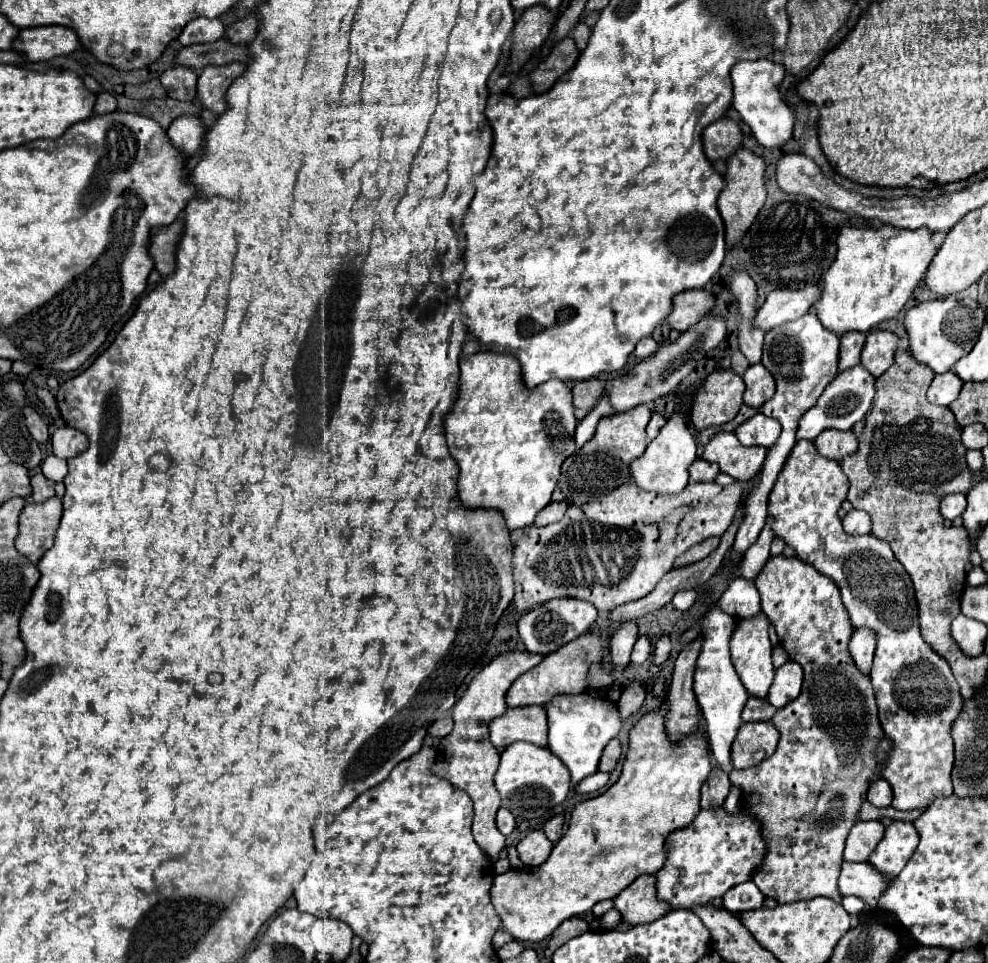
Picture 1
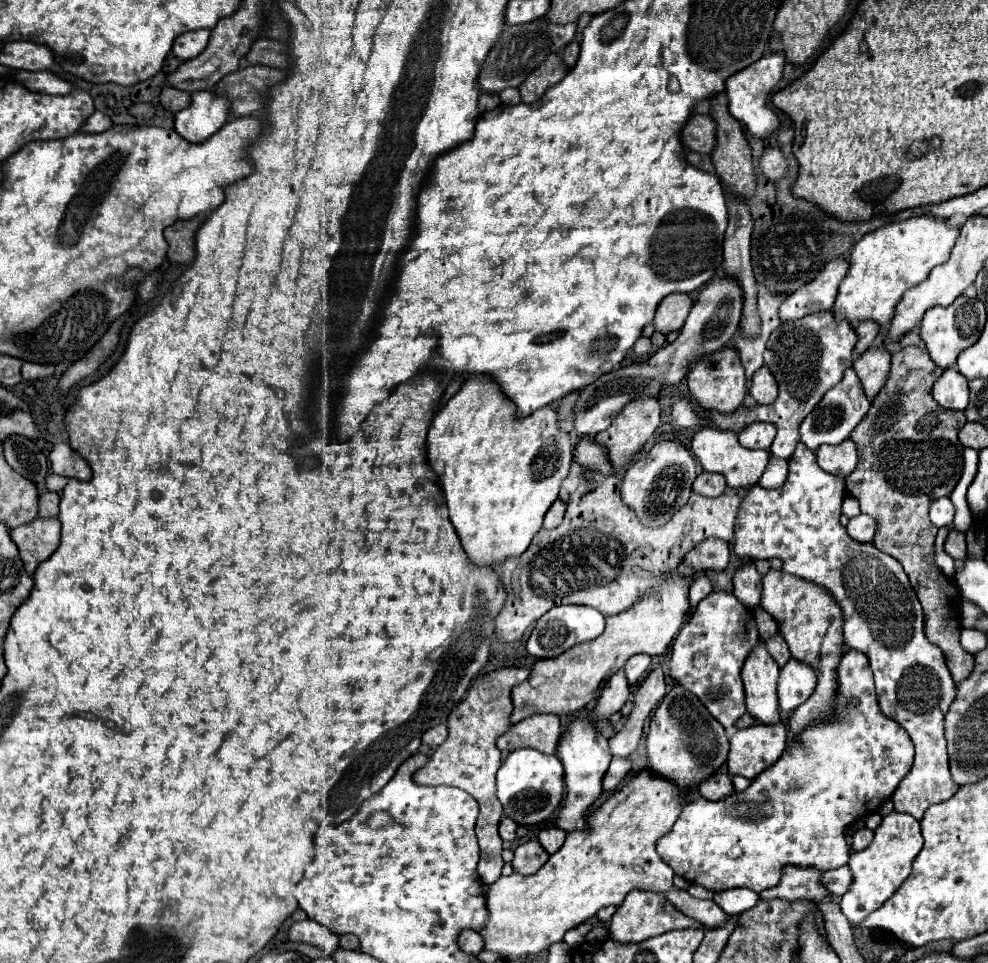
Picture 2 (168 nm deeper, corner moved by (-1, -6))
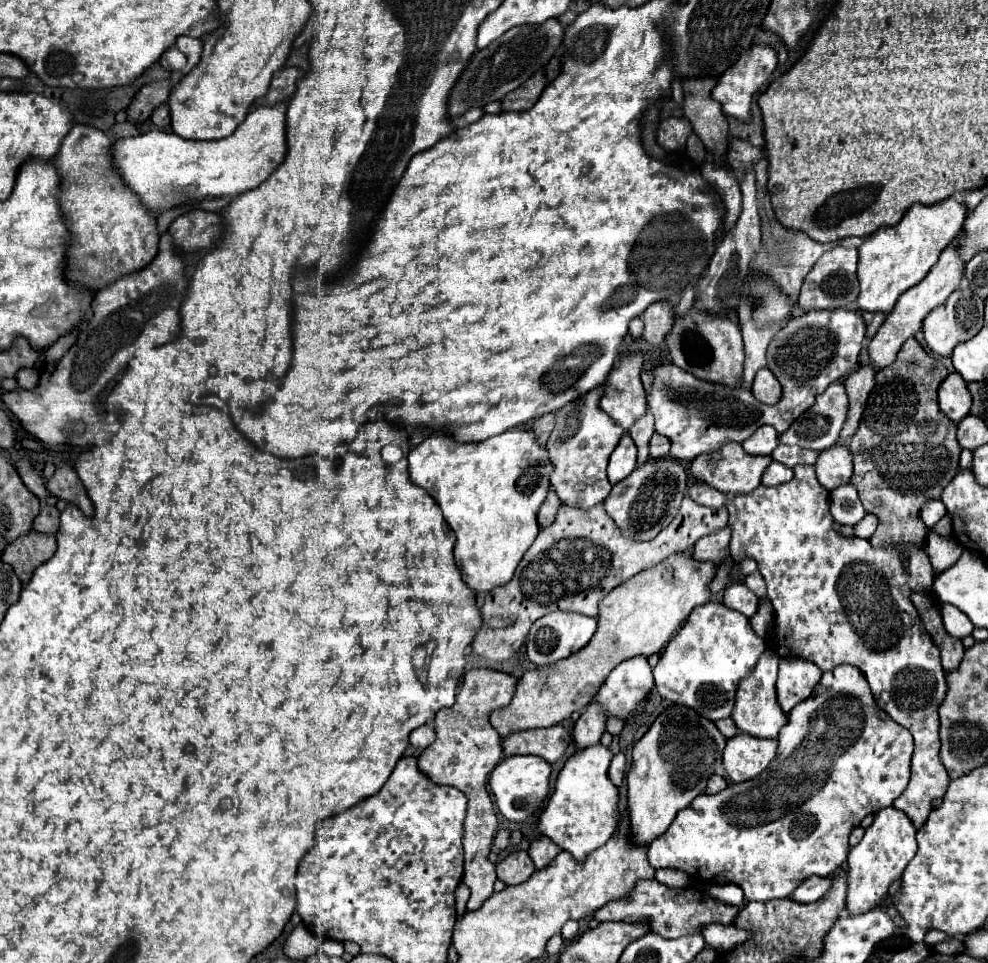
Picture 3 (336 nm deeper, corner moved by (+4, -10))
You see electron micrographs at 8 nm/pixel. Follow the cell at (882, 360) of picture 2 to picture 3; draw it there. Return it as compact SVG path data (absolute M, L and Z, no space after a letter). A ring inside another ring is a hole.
M863 366L857 372L849 374L845 380L845 390L849 396L849 416L845 420L845 428L841 430L841 440L837 444L845 444L857 432L861 414L867 404L867 396L875 386L875 370L871 366Z

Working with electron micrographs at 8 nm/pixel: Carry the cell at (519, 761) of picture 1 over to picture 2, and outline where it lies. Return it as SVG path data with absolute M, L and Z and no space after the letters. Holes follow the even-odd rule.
M514 750L506 756L496 774L498 800L504 806L504 814L522 826L548 820L564 798L564 770L558 756L548 756L538 750Z

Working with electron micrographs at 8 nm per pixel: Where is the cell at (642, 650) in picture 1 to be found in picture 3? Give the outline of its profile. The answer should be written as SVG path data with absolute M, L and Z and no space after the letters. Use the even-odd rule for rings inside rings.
M635 656L621 662L595 694L595 702L605 710L607 718L627 722L633 718L635 708L653 690L653 672L645 656Z

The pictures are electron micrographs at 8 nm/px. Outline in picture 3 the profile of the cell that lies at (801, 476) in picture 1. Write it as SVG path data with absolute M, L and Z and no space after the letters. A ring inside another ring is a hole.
M795 466L795 478L787 484L779 484L779 486L759 486L755 488L753 492L749 494L741 494L741 496L735 496L733 502L729 502L729 526L733 528L733 536L731 536L731 558L735 562L743 560L745 556L753 556L759 564L759 572L763 574L765 582L767 582L767 596L773 604L773 612L775 612L775 620L773 620L773 628L767 636L767 642L773 650L779 650L779 646L785 642L789 646L789 650L799 656L799 658L805 658L805 660L811 660L813 664L817 664L823 672L827 670L833 670L835 666L839 664L851 664L855 668L859 668L869 686L871 686L871 692L877 700L877 704L901 726L905 726L913 738L915 738L915 752L913 752L913 758L911 758L911 782L909 786L905 788L905 792L893 802L895 808L903 810L915 824L915 828L921 828L933 808L933 800L937 798L943 798L943 794L947 792L947 786L949 786L949 776L945 772L945 766L941 764L939 760L939 748L941 748L941 742L939 742L939 714L937 714L937 708L939 704L943 702L945 694L947 694L947 682L945 682L945 672L941 668L941 658L939 658L939 650L935 648L931 636L925 632L923 628L923 622L919 620L917 612L915 612L915 606L911 604L911 592L925 592L925 590L931 590L931 584L933 584L933 568L931 568L931 562L929 562L929 556L925 554L925 550L921 548L919 550L919 560L913 558L913 554L903 548L903 558L901 558L901 552L899 548L895 546L887 546L887 548L873 548L867 540L861 540L861 538L843 538L839 536L833 528L831 528L831 512L829 512L829 492L817 482L817 476L815 476L815 468L813 466Z

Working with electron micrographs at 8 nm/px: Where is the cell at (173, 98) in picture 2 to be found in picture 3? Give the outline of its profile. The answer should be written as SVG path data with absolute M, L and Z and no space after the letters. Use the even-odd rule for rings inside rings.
M161 104L161 106L157 106L157 108L153 110L153 114L151 114L151 122L153 122L155 126L159 126L159 128L167 128L167 126L169 126L171 116L169 116L169 108L167 108L167 104Z

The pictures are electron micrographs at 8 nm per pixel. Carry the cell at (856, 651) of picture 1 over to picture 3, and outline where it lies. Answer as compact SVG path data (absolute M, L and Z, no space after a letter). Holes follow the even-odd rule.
M837 666L831 672L825 672L821 676L821 680L817 682L817 686L813 690L813 696L809 696L809 700L803 700L801 704L797 704L789 712L789 722L785 724L785 728L781 728L777 742L779 742L777 760L773 760L769 764L769 768L765 772L761 772L757 778L753 778L749 782L741 782L741 784L729 784L725 790L721 790L717 794L701 794L701 796L697 796L697 800L693 800L693 804L689 804L689 808L683 808L677 814L677 820L673 820L673 828L669 828L669 832L665 832L665 836L661 836L661 840L653 840L653 844L649 844L647 856L649 856L651 866L653 868L683 870L691 878L707 882L707 884L729 884L729 882L733 882L733 884L743 888L747 902L751 902L751 900L767 902L767 900L775 900L775 898L787 898L801 884L801 880L805 880L807 876L813 876L813 874L831 876L847 860L851 830L855 826L859 826L867 814L875 814L881 808L891 806L895 802L895 798L899 798L909 784L913 736L903 726L893 722L875 704L865 676L861 676L861 672L857 672L857 668L853 668L853 666Z

